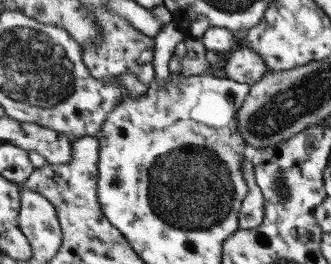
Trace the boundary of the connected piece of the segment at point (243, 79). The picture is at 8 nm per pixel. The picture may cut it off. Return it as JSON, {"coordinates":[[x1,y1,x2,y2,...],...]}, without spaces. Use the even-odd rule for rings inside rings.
{"coordinates":[[243,47,226,55,220,72,233,81,253,85,268,73,268,67,256,51]]}

